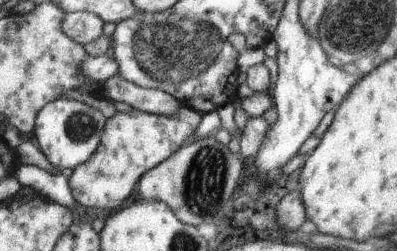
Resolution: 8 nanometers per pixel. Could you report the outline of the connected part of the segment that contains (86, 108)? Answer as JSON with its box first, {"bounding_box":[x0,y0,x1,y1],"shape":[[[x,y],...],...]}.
{"bounding_box":[34,99,107,169],"shape":[[[56,99],[49,102],[38,114],[37,125],[34,127],[35,139],[37,139],[43,155],[57,168],[65,169],[69,167],[74,169],[78,165],[85,163],[101,141],[101,136],[106,133],[107,118],[98,109],[73,99]]]}

